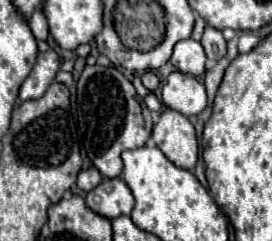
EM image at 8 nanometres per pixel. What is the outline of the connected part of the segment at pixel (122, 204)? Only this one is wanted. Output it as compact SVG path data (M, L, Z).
M104 178L94 190L86 194L86 204L110 220L122 214L130 214L134 208L134 196L122 178Z

